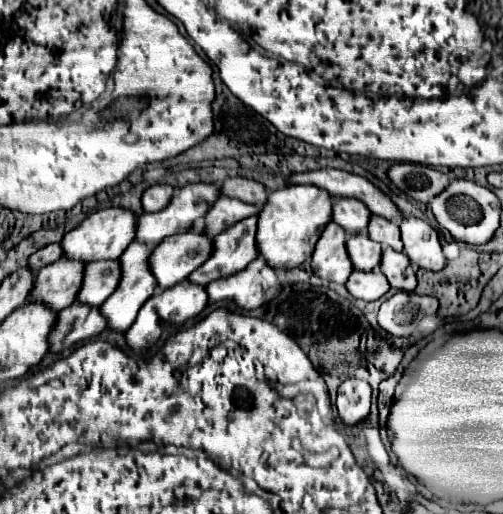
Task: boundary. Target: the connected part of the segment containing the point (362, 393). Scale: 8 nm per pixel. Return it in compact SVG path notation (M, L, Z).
M344 380L338 388L336 408L338 416L346 424L358 424L370 414L370 400L372 400L372 388L364 380Z

